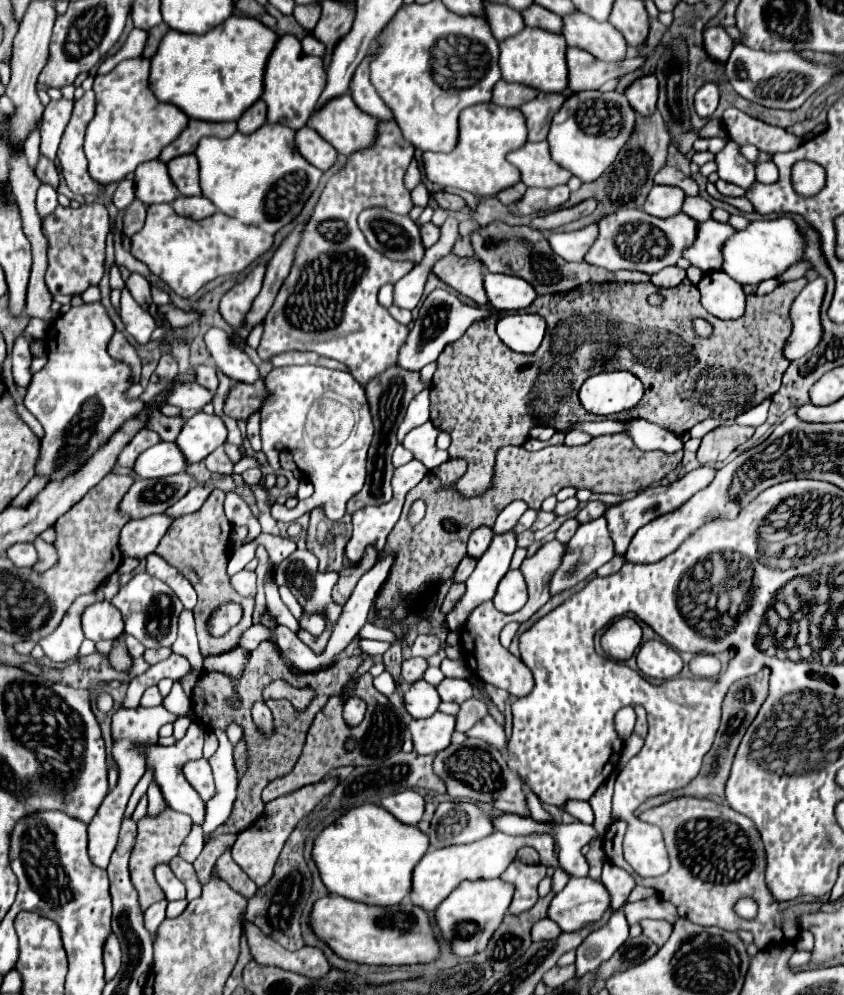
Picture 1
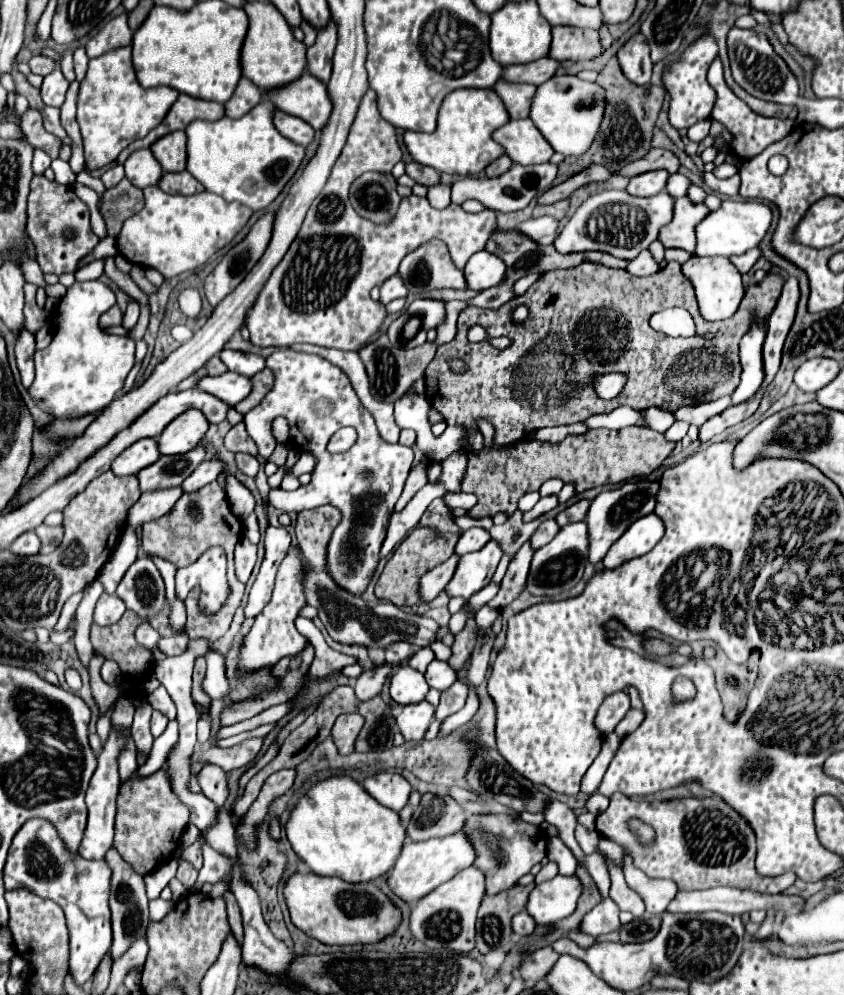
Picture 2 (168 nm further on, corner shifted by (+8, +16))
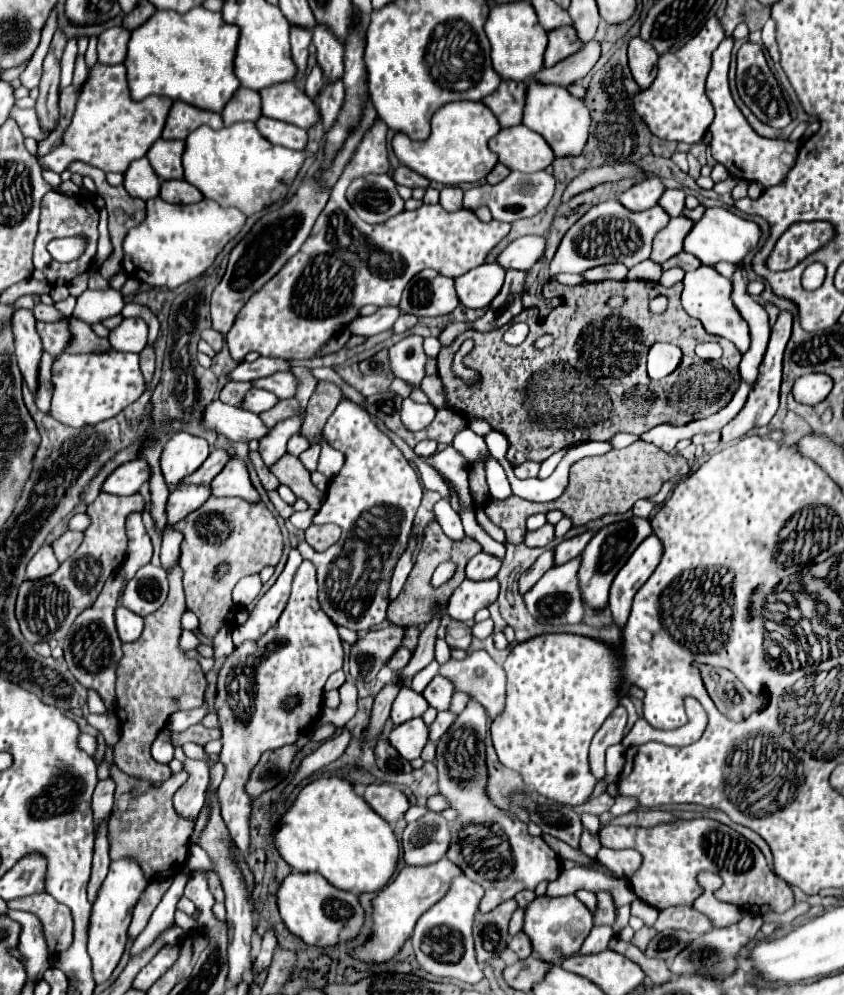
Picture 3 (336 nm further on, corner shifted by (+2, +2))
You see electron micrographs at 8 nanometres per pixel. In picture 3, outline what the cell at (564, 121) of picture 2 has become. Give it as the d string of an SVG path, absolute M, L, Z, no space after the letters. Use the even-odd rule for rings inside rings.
M532 78L526 82L526 102L524 102L522 124L538 132L540 136L544 136L544 140L550 144L556 156L580 154L588 138L590 110L586 110L586 104L582 102L582 98L574 98L564 86L542 84Z

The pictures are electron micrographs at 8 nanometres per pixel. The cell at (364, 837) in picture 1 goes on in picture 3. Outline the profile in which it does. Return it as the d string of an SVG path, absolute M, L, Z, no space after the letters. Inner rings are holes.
M316 778L308 782L286 808L274 832L278 854L298 872L318 872L330 884L352 892L378 892L394 874L400 858L398 840L364 798L356 796L342 778Z

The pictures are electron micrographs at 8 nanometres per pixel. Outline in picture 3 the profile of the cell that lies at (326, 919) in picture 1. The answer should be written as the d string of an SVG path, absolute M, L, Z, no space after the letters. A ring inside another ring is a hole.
M290 872L276 890L276 904L288 930L310 946L332 946L352 940L360 932L364 920L356 894L332 886L322 874L314 872Z

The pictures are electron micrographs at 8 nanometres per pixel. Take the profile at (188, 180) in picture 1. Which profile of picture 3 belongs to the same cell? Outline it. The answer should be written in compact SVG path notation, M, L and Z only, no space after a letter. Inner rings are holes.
M160 138L152 144L146 158L150 160L154 172L162 180L180 180L180 178L184 178L182 154L184 154L184 142L182 140Z

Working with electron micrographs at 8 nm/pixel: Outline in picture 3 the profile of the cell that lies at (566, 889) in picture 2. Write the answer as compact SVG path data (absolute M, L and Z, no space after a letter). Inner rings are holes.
M538 896L524 908L524 934L530 938L532 950L538 954L538 958L550 964L558 964L560 958L578 954L592 926L594 922L590 910L576 896Z

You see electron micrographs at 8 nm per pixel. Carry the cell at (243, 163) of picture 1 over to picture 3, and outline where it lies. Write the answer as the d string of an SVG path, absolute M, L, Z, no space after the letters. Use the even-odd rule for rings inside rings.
M236 122L220 130L200 126L190 132L182 154L182 166L184 180L196 186L204 198L220 202L222 208L236 208L250 216L286 196L304 158L304 152L266 142L252 122Z

